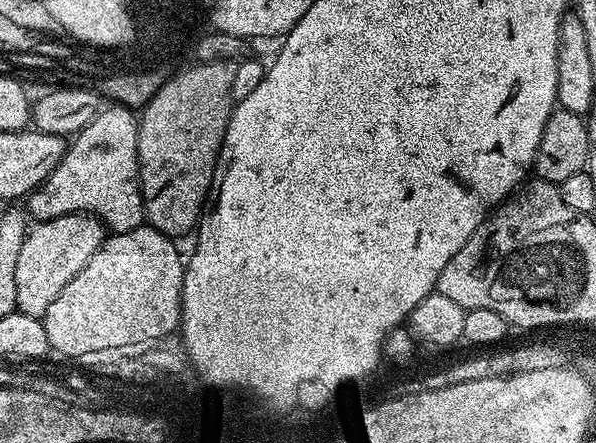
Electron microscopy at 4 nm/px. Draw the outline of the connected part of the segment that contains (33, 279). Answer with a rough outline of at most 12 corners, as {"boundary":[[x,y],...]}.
{"boundary":[[88,213],[39,221],[16,262],[17,312],[52,299],[108,236]]}

